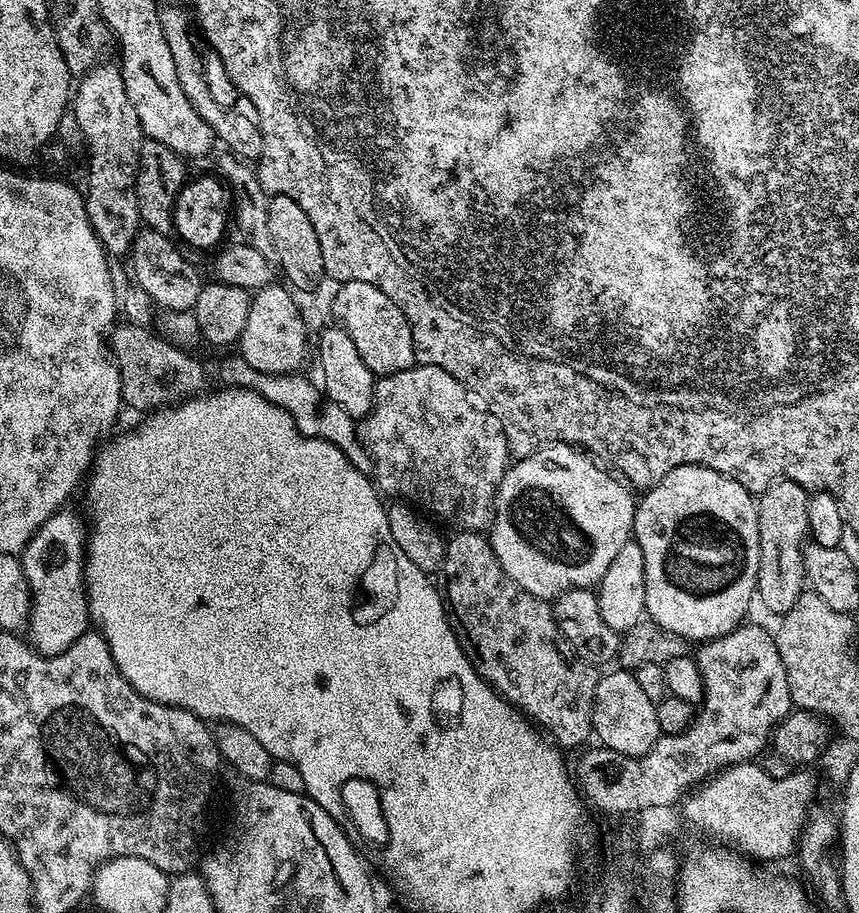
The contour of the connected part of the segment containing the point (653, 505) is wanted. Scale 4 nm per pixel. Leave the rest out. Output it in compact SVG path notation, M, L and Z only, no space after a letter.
M697 464L670 470L639 497L632 535L634 543L642 546L646 570L644 611L651 623L689 642L713 640L741 627L756 596L760 557L756 501L757 497L734 478Z

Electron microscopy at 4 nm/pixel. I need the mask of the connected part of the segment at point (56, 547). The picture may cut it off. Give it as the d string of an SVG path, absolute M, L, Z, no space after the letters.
M61 510L52 515L37 530L19 557L33 602L26 625L26 640L44 656L62 654L90 628L88 590L84 578L86 524L68 511Z

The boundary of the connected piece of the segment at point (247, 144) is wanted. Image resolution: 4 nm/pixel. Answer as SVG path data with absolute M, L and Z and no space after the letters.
M161 7L160 21L162 22L162 34L166 34L166 43L170 45L170 54L174 54L174 66L178 70L178 82L182 86L190 89L194 97L195 106L201 114L204 115L204 121L207 122L214 133L215 139L224 144L229 144L231 151L235 155L248 162L259 161L264 155L264 138L260 135L260 129L257 121L251 115L239 112L236 108L220 108L217 112L212 112L216 104L208 100L208 80L204 76L226 77L226 66L218 54L209 49L207 40L198 31L195 23L188 24L188 12L184 8Z

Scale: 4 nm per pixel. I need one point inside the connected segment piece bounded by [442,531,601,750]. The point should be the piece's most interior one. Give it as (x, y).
(510, 636)

